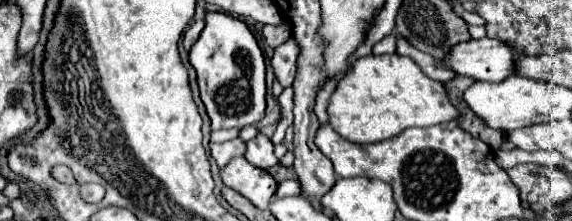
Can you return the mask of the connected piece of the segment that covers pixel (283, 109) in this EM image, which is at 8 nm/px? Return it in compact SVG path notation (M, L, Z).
M292 87L284 89L278 101L280 101L280 115L292 115L292 107L294 107L294 103L292 103Z

